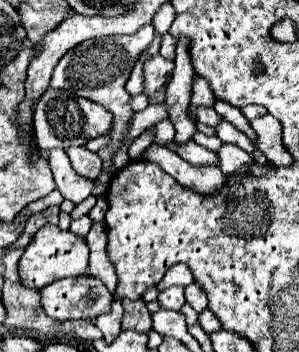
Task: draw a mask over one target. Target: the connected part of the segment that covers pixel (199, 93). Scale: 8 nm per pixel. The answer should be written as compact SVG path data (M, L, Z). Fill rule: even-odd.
M193 76L193 96L191 96L191 106L213 106L215 96L211 92L211 86L205 78Z

